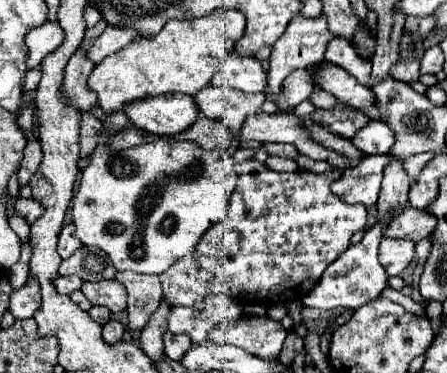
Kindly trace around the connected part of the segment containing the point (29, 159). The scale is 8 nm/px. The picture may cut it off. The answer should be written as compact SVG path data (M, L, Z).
M27 136L27 148L23 150L23 160L19 164L19 186L27 186L31 176L37 172L41 164L43 152L39 146L39 140L35 136Z

